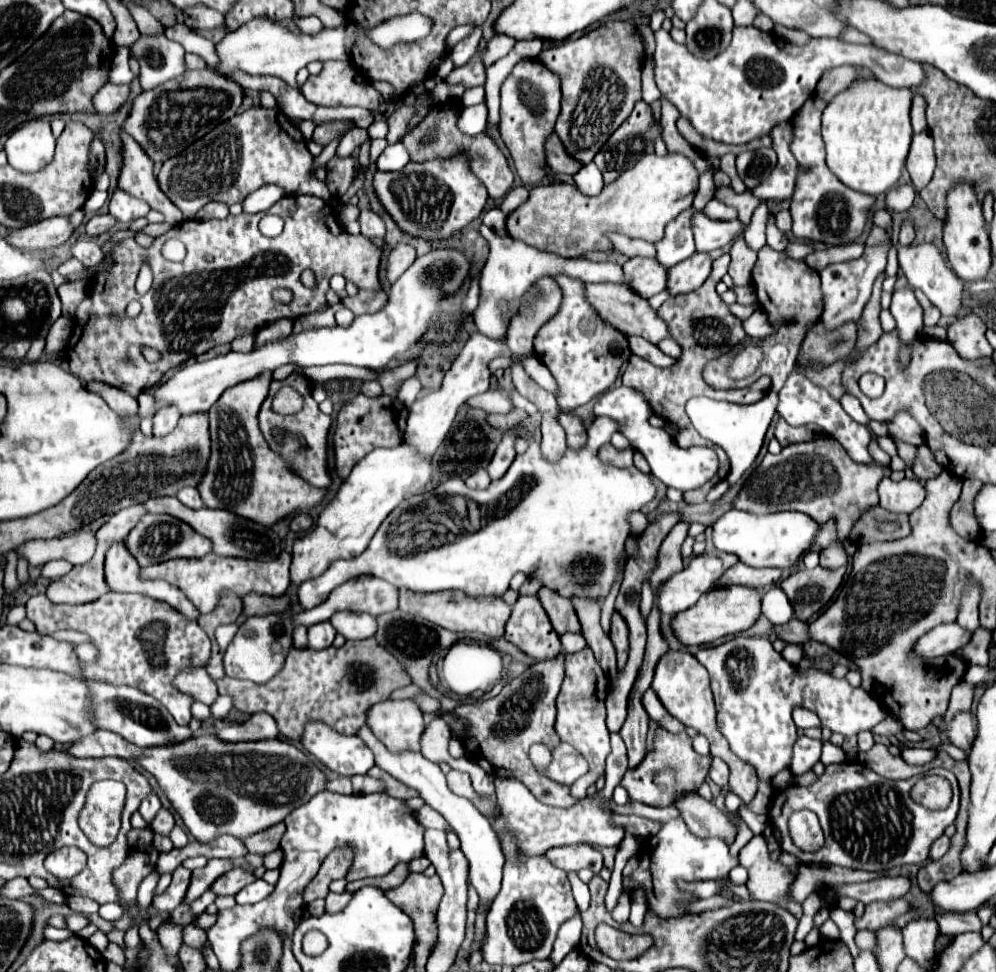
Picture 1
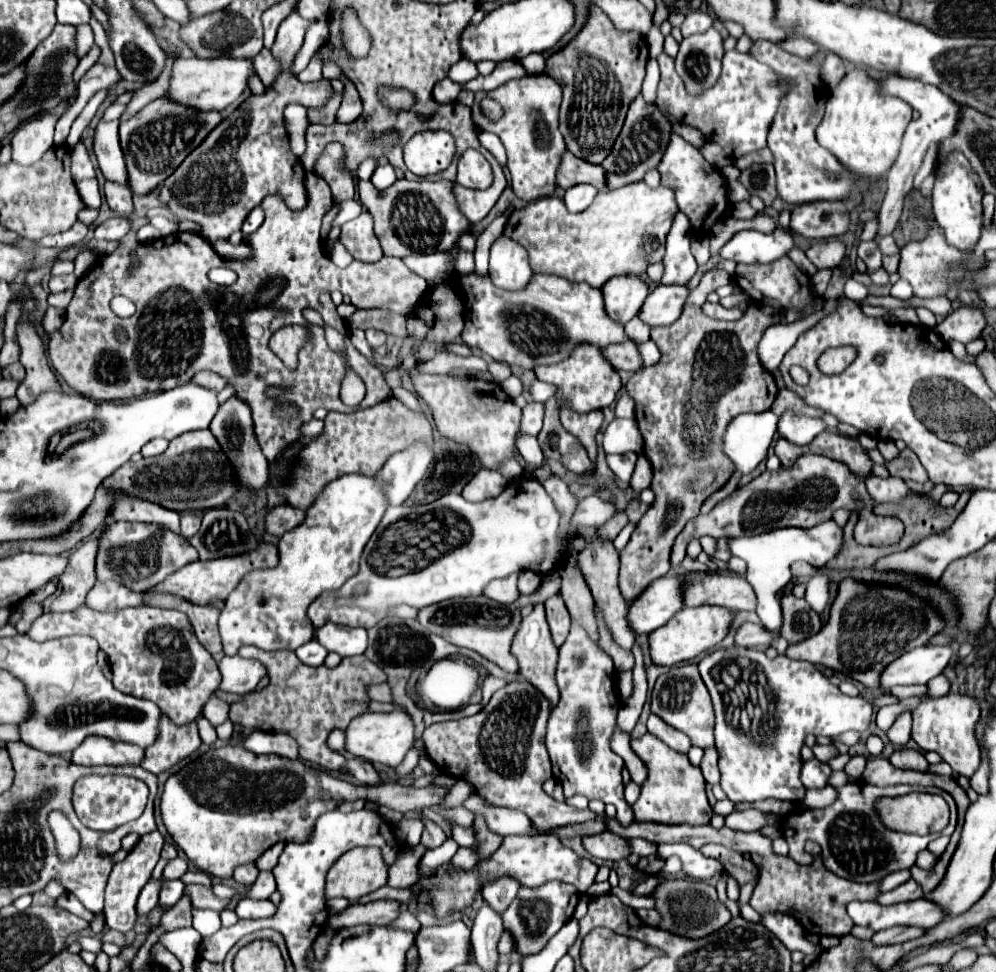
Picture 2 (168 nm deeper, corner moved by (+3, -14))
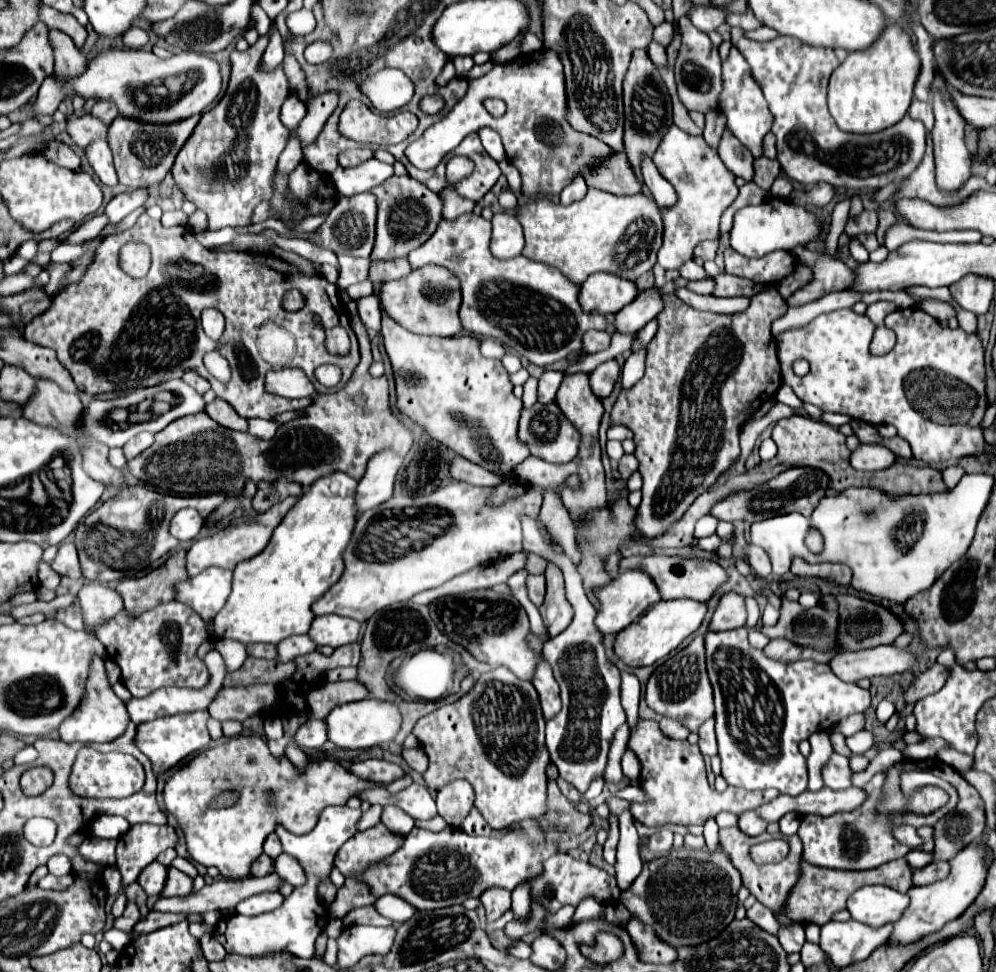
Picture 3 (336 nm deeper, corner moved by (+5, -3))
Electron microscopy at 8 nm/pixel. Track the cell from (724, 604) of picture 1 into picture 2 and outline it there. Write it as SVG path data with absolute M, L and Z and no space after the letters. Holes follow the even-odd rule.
M698 606L698 608L682 608L670 624L664 624L662 628L654 630L650 634L650 654L656 664L662 666L674 666L684 660L692 660L702 652L712 650L716 644L720 644L726 634L730 632L734 620L734 612L722 606Z

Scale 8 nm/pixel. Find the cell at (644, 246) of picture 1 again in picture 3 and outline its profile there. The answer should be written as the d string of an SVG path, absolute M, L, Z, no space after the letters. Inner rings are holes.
M676 125L668 129L652 159L660 175L670 181L678 195L678 201L672 207L660 209L664 221L664 243L658 253L658 263L664 269L680 269L682 263L692 259L692 251L700 241L718 239L720 215L738 195L738 187L734 183L736 177L726 169L716 149L712 149L702 135L690 135Z

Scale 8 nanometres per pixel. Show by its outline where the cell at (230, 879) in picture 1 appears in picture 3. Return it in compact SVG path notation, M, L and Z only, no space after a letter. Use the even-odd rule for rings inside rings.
M168 867L168 879L164 883L160 897L180 897L180 895L188 895L190 891L192 891L192 879L180 873L178 869Z

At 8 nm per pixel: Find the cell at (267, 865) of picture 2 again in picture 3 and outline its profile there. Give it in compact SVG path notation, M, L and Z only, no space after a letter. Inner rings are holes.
M270 833L264 841L264 853L270 855L272 859L276 859L280 853L282 853L282 845L280 845L280 839L276 837L276 833Z

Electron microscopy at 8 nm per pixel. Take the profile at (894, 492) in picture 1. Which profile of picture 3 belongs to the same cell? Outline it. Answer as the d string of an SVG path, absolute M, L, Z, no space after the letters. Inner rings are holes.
M860 443L850 455L850 465L858 471L880 471L894 463L894 453L880 443Z

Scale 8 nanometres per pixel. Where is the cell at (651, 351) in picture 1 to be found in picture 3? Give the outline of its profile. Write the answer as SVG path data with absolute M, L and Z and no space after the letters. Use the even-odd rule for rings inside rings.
M588 331L584 333L584 341L582 341L582 349L586 353L598 353L604 351L610 345L610 335L606 331Z

